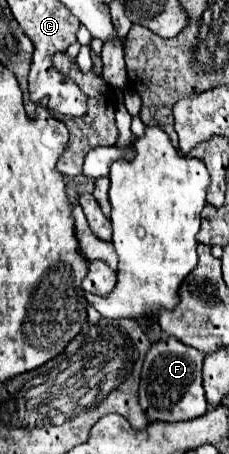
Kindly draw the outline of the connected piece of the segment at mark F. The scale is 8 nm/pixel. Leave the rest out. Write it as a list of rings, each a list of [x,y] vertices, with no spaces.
[[[164,336],[160,342],[152,344],[144,360],[138,392],[140,406],[150,420],[180,422],[206,414],[208,402],[202,388],[202,358],[202,352],[182,344],[172,336]]]

